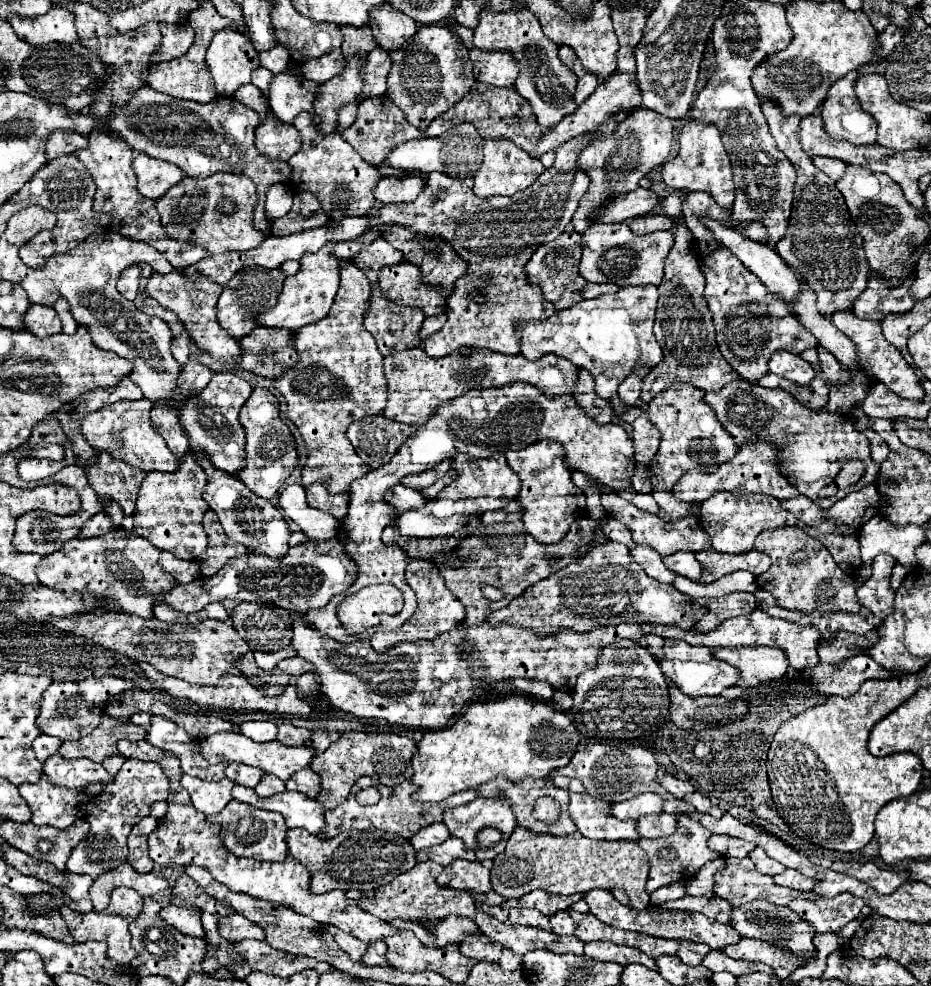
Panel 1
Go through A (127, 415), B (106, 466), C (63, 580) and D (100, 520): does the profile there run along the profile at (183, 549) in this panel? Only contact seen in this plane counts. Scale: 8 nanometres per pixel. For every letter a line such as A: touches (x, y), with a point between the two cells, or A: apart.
A: touches (167, 471)
B: touches (137, 494)
C: touches (148, 540)
D: apart

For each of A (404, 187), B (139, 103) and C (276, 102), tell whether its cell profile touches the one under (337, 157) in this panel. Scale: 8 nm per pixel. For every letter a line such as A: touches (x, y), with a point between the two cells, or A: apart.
A: touches (373, 189)
B: touches (290, 171)
C: touches (299, 113)

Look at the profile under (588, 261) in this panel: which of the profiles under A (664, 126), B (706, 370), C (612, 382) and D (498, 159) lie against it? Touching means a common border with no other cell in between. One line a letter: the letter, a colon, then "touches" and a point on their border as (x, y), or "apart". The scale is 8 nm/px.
A: touches (588, 227)
B: touches (666, 257)
C: touches (639, 285)
D: apart

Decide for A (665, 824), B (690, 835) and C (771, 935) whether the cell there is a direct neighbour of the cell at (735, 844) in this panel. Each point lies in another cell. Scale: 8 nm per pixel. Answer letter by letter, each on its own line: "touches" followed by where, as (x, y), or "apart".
A: apart
B: touches (710, 847)
C: apart

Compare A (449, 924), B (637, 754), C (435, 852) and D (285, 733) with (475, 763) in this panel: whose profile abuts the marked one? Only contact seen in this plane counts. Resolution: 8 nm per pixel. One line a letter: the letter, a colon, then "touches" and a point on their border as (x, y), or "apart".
A: apart
B: touches (565, 765)
C: apart
D: apart

